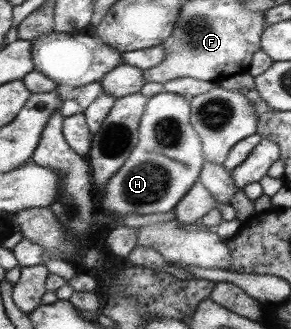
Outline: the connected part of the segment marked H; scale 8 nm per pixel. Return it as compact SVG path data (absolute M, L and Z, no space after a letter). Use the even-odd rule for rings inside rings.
M159 92L148 97L138 125L138 140L120 169L105 183L101 209L108 215L167 213L198 180L204 159L201 139L189 123L189 100L174 93Z

